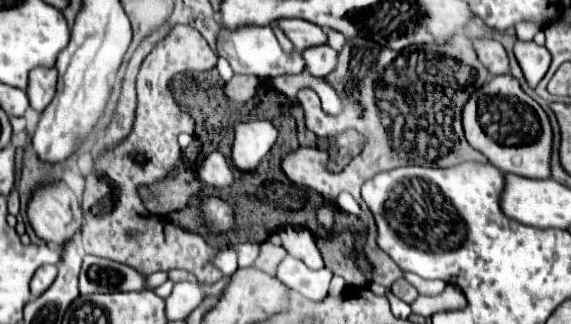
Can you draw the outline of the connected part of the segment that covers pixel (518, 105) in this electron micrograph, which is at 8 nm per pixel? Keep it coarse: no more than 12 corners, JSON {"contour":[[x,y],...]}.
{"contour":[[511,76],[465,106],[465,136],[505,174],[551,178],[547,112]]}

